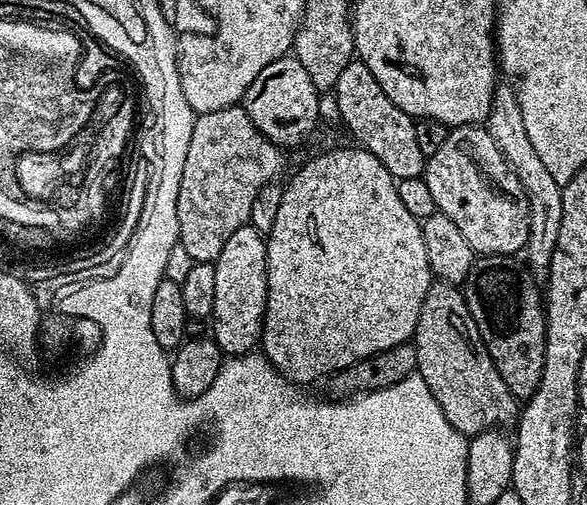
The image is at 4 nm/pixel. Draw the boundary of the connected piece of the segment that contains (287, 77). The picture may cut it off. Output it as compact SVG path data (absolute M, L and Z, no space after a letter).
M288 55L269 63L245 91L241 108L249 115L253 127L265 135L273 144L280 147L299 145L320 124L318 99L320 90L313 87L313 79L305 67L301 67L299 58Z

